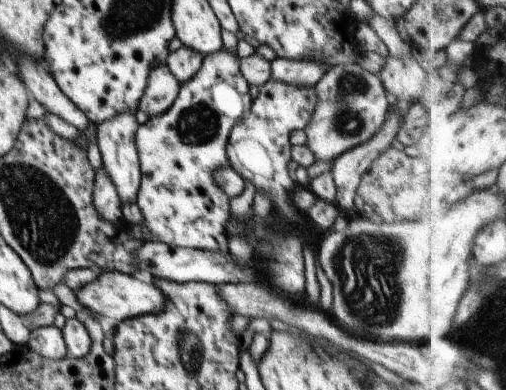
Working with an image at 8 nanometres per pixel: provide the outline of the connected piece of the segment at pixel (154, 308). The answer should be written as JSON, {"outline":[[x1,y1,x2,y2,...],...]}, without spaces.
{"outline":[[109,270,99,273,93,281,76,289,74,294,76,300,87,310,97,316,111,317,118,322,140,315,159,313,166,300,166,295,157,286,144,283,131,274]]}

